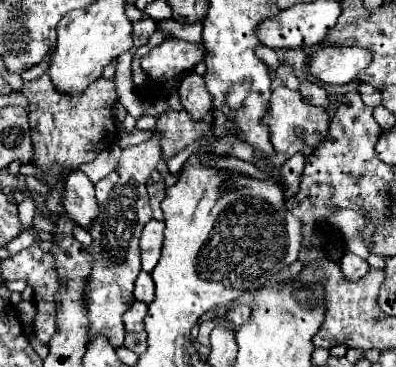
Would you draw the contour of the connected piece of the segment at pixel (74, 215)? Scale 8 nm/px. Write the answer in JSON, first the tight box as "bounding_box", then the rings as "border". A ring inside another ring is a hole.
{"bounding_box":[61,171,99,227],"border":[[[73,171],[65,179],[63,193],[61,193],[61,203],[63,203],[65,213],[69,213],[69,217],[81,227],[87,227],[89,221],[93,221],[93,215],[99,213],[93,183],[81,171]]]}

